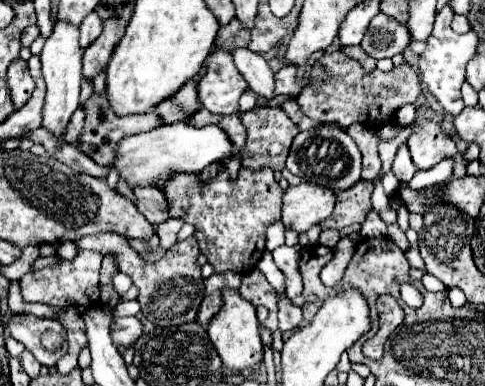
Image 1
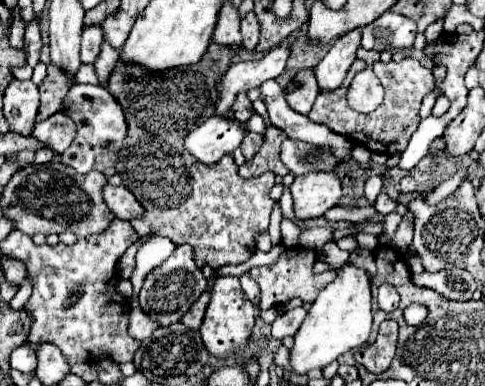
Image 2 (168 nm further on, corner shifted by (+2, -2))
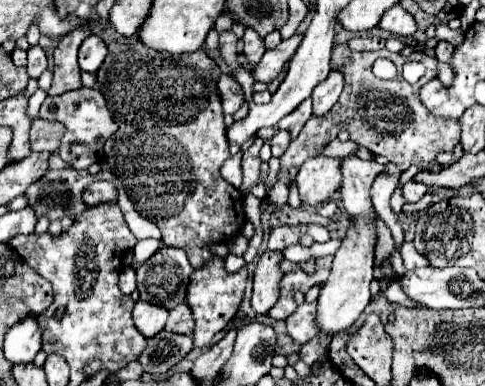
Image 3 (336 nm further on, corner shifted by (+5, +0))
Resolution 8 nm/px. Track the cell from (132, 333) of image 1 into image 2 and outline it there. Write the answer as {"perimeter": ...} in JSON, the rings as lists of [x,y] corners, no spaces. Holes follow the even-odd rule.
{"perimeter":[[[134,307],[130,311],[130,327],[128,327],[128,333],[138,339],[138,341],[144,341],[148,339],[160,325],[154,325],[154,321],[150,321],[150,317],[146,317],[146,313],[142,313],[140,307]]]}

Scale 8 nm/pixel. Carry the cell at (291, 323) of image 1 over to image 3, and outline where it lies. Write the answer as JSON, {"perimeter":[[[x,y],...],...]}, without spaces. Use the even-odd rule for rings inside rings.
{"perimeter":[[[303,303],[299,305],[287,319],[287,335],[297,341],[297,343],[307,343],[309,339],[315,337],[315,325],[313,325],[313,317],[315,317],[315,303]]]}

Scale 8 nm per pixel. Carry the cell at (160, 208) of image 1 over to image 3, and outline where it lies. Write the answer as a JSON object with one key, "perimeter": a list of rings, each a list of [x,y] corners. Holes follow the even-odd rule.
{"perimeter":[[[95,181],[85,191],[85,203],[89,207],[97,207],[103,203],[117,203],[117,199],[119,199],[117,187],[111,181]]]}

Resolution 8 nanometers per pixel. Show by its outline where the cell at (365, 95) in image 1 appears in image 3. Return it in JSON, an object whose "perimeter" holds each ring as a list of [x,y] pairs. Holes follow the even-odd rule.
{"perimeter":[[[335,45],[331,63],[333,67],[339,67],[339,71],[343,71],[345,89],[339,101],[335,103],[335,107],[323,117],[313,115],[305,123],[297,139],[293,139],[287,151],[281,155],[279,179],[287,187],[291,187],[289,169],[301,167],[307,159],[321,155],[321,149],[329,141],[337,139],[339,131],[347,131],[351,135],[351,141],[355,141],[357,145],[365,145],[373,155],[387,157],[389,161],[397,163],[403,171],[407,171],[411,165],[425,169],[431,161],[435,161],[435,157],[441,151],[453,151],[453,147],[459,144],[461,129],[457,121],[455,119],[435,119],[427,111],[427,107],[423,107],[423,103],[419,101],[419,89],[423,87],[423,83],[433,79],[437,73],[437,61],[427,57],[423,51],[413,51],[409,57],[401,57],[397,53],[389,53],[387,49],[371,51],[371,53],[355,53],[347,45]],[[377,57],[389,57],[397,65],[399,75],[393,81],[377,79],[371,73],[371,65]],[[405,61],[421,61],[427,67],[427,73],[415,85],[407,83],[401,75]]]}

